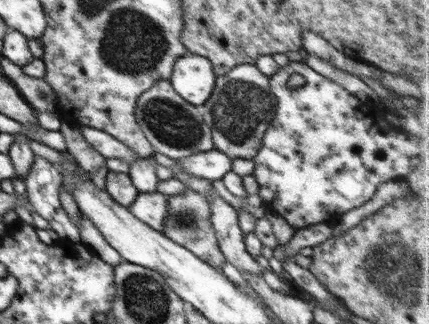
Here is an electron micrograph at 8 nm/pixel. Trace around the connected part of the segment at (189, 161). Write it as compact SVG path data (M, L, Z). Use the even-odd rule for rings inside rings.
M216 149L191 154L186 158L176 160L176 164L179 169L187 170L187 175L203 178L211 182L223 178L232 169L232 160Z

